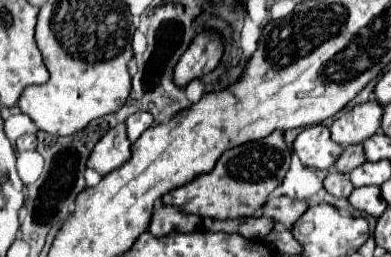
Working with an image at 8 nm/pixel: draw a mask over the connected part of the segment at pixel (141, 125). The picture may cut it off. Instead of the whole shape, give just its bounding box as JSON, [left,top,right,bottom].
[127,112,153,142]

